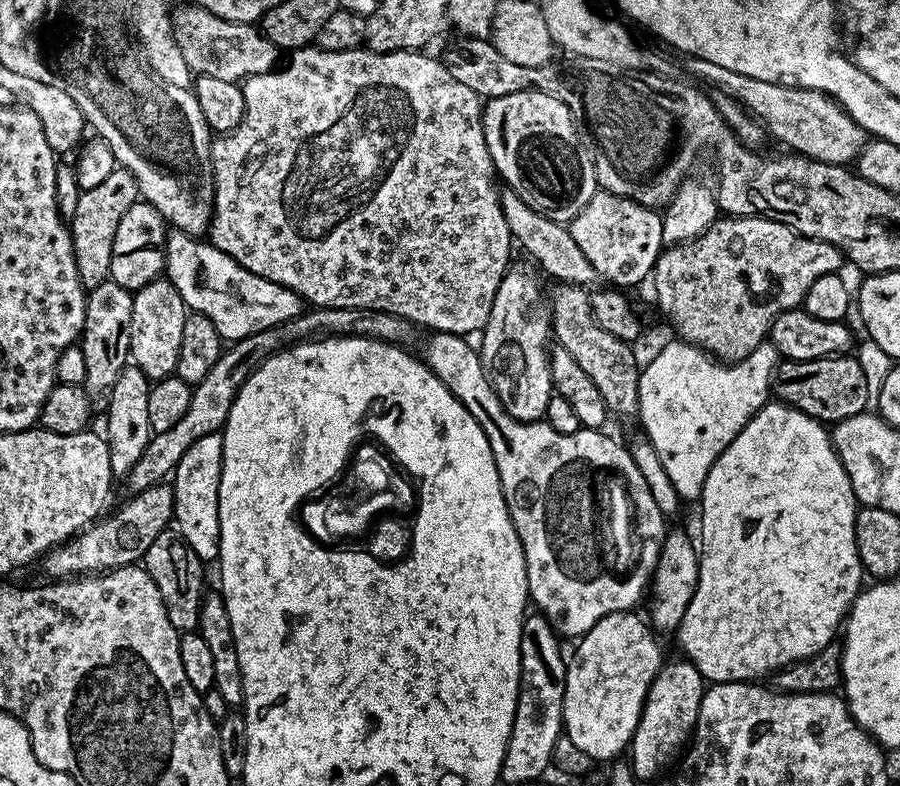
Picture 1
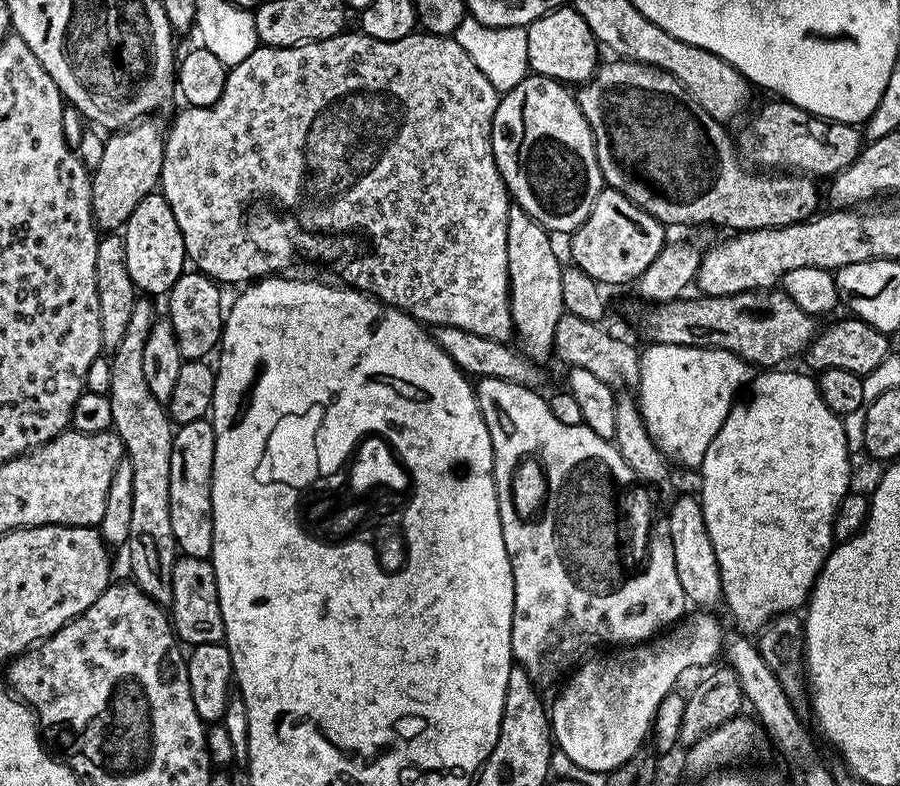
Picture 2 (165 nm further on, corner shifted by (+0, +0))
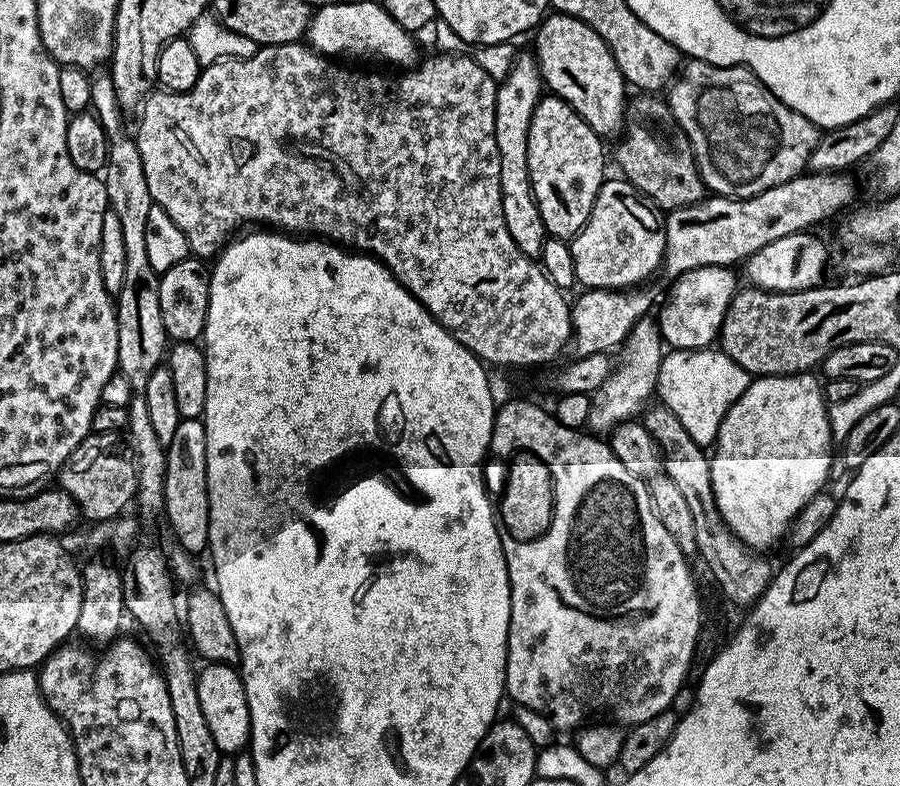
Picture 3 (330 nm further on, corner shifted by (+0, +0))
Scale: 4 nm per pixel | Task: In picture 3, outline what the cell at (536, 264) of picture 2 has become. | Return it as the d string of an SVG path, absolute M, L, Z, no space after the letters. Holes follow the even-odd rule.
M522 51L515 57L512 68L496 89L496 109L494 110L494 138L498 142L500 159L500 189L502 190L502 218L506 218L506 230L514 238L514 246L522 254L539 257L543 250L546 233L542 214L536 205L530 182L528 165L528 131L534 110L542 95L540 68L531 51Z

